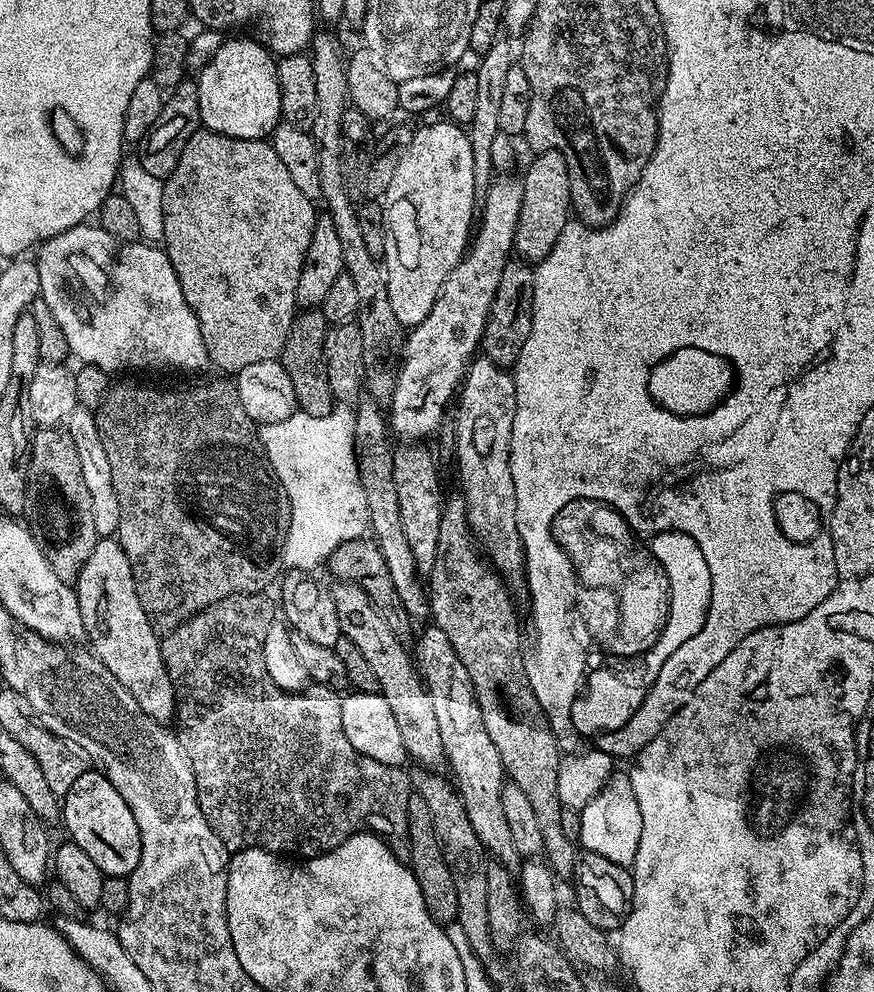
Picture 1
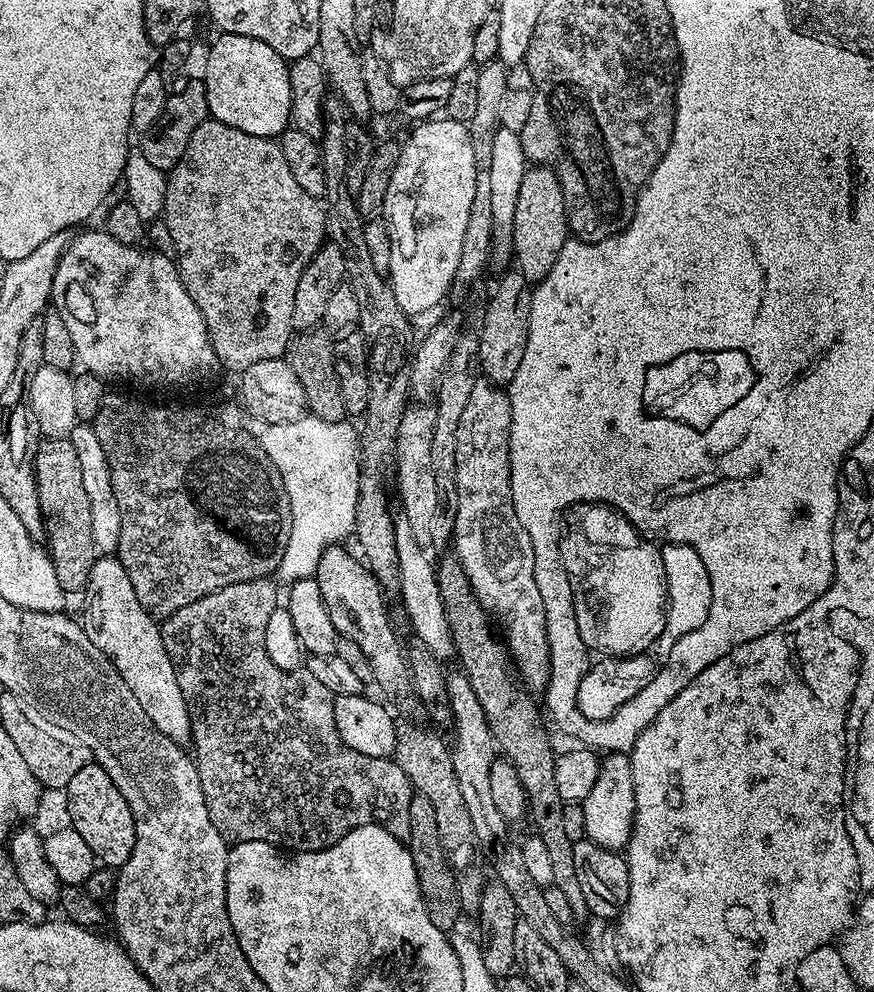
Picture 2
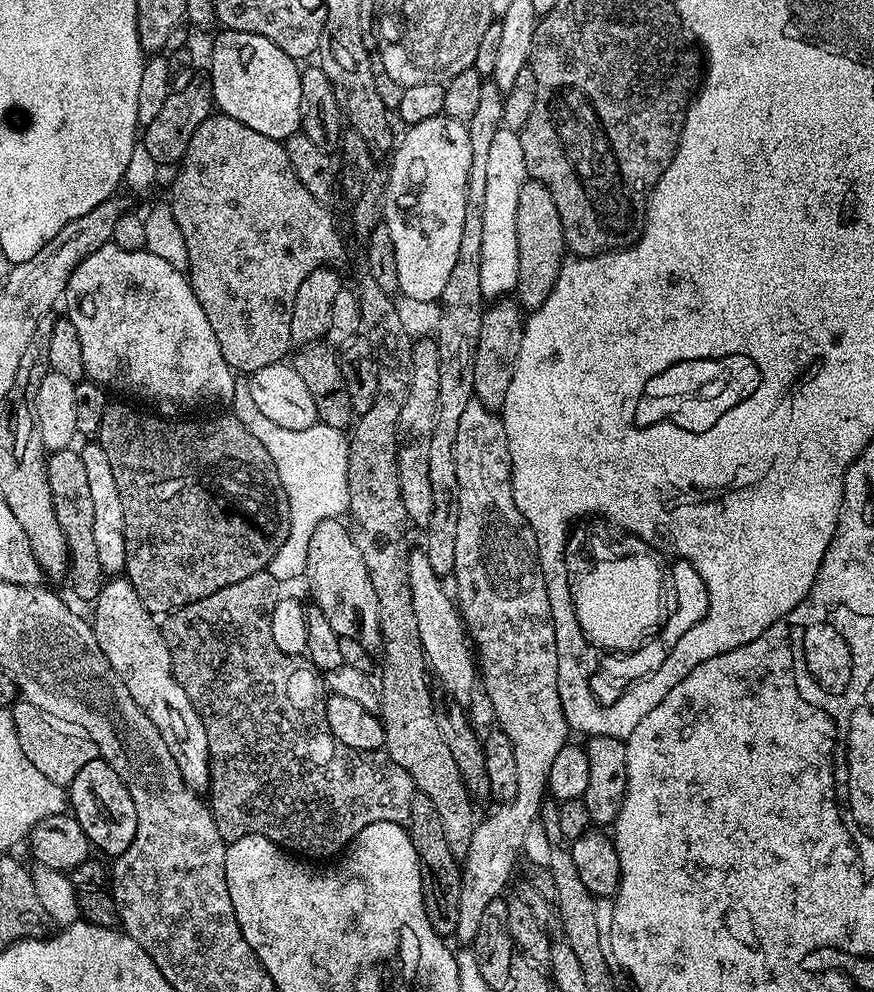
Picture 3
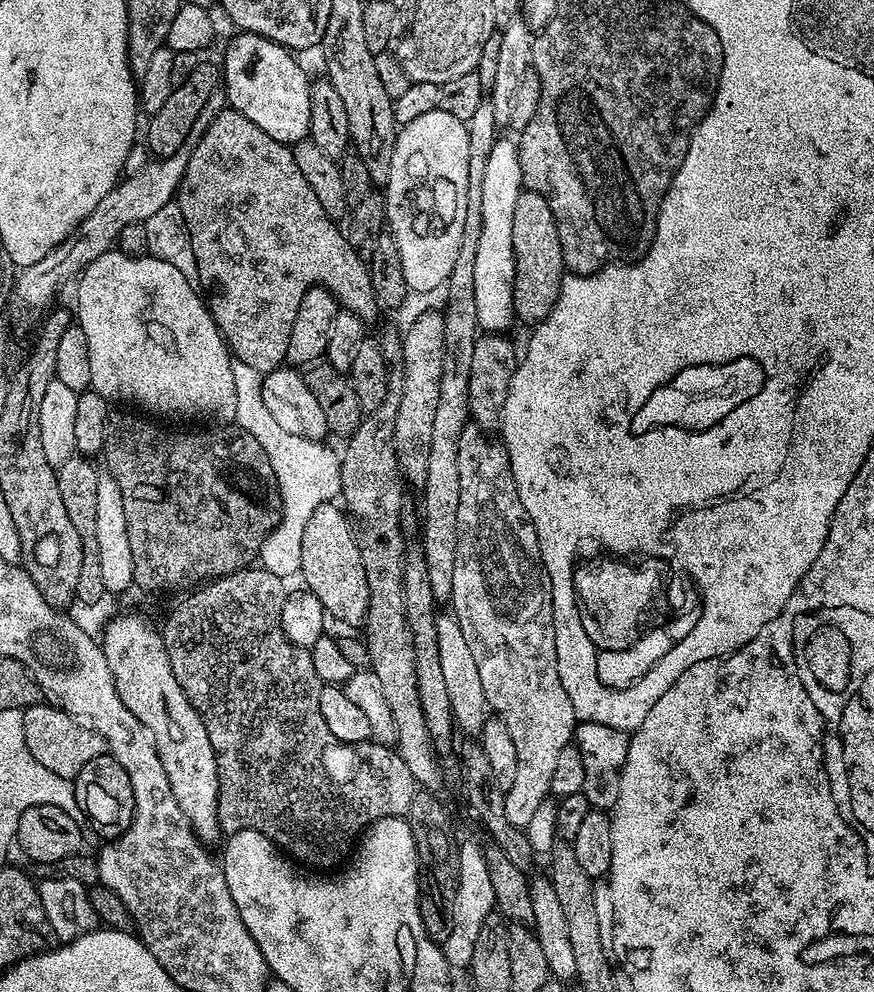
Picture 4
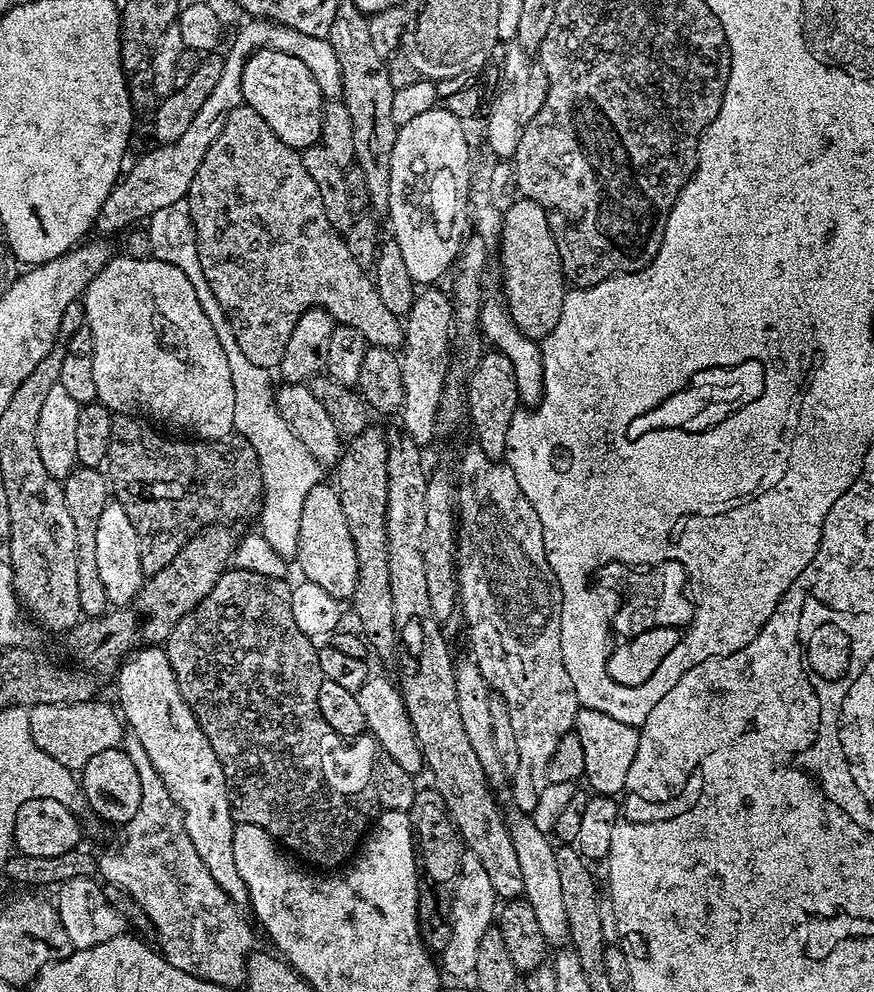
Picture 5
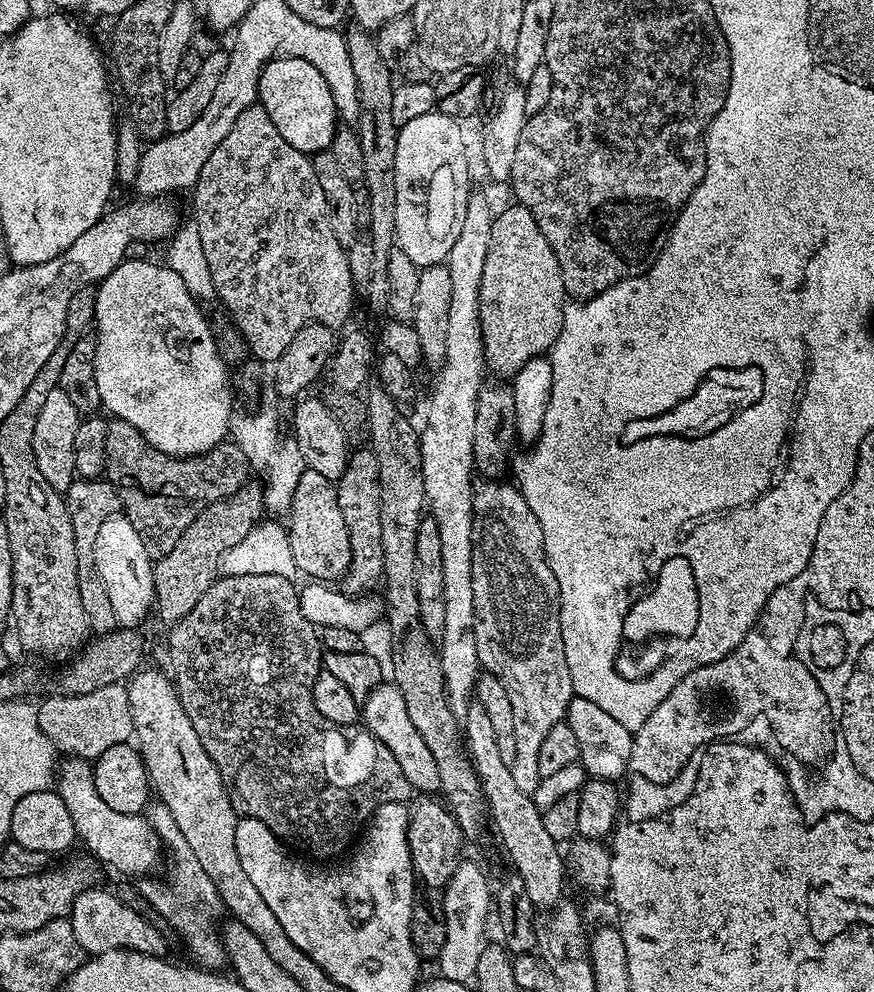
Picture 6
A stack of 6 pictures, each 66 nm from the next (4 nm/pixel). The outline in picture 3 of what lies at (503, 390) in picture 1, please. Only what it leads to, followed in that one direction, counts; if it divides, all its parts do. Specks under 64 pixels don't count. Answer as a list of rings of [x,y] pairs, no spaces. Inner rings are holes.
[[[473,398],[470,406],[466,406],[462,418],[458,421],[458,434],[454,438],[454,450],[452,451],[452,461],[454,470],[458,470],[458,535],[454,538],[454,570],[452,576],[456,580],[456,592],[454,588],[454,599],[460,609],[460,619],[463,620],[467,635],[474,645],[475,655],[478,657],[478,672],[482,677],[482,692],[488,695],[488,700],[492,703],[492,712],[496,715],[499,731],[505,732],[514,746],[514,762],[518,765],[518,794],[513,800],[501,803],[500,808],[489,820],[481,819],[477,823],[474,834],[470,838],[470,850],[462,857],[462,875],[460,878],[460,901],[458,902],[458,930],[455,939],[461,940],[459,943],[464,946],[471,945],[473,938],[478,934],[478,926],[482,923],[482,913],[486,911],[486,906],[490,902],[505,895],[504,887],[508,884],[508,875],[518,864],[518,850],[522,849],[522,838],[526,838],[530,826],[537,823],[540,815],[540,807],[546,802],[548,792],[548,779],[550,778],[550,766],[554,763],[554,758],[558,755],[558,750],[562,750],[564,744],[569,743],[570,729],[566,722],[566,714],[562,710],[562,698],[558,694],[558,650],[556,649],[556,639],[554,638],[554,622],[550,614],[550,598],[546,590],[544,575],[540,569],[540,559],[538,558],[538,542],[531,526],[522,518],[522,510],[514,506],[514,490],[512,489],[512,463],[510,462],[510,450],[506,442],[506,430],[504,429],[503,419],[493,409],[487,408],[481,400]]]

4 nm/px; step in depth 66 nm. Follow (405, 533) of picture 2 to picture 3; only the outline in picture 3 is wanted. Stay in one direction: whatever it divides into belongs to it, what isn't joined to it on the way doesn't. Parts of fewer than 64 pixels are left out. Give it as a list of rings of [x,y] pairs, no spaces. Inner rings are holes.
[[[409,551],[408,554],[408,585],[414,618],[418,618],[418,638],[424,647],[424,659],[431,673],[440,679],[445,693],[457,703],[468,706],[472,700],[472,691],[478,688],[478,662],[474,657],[473,647],[463,620],[460,619],[460,609],[453,597],[444,589],[445,581],[430,566],[427,551]]]

